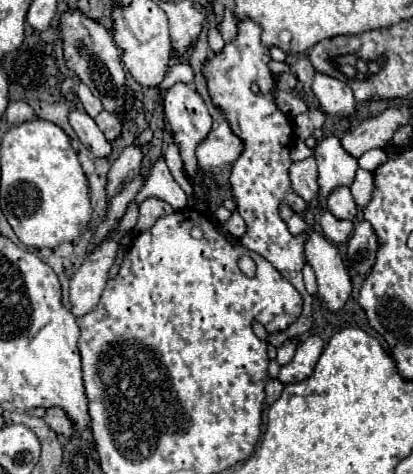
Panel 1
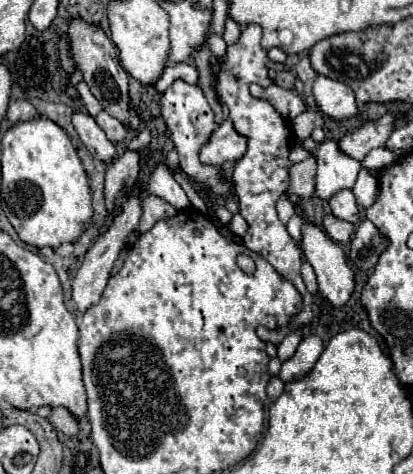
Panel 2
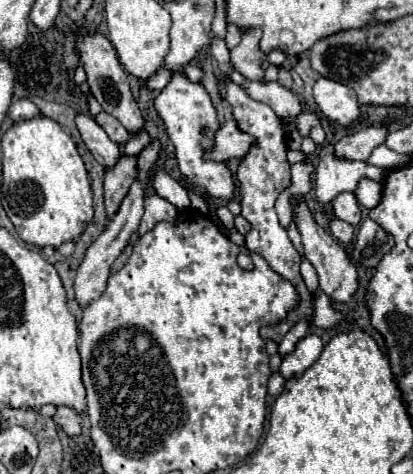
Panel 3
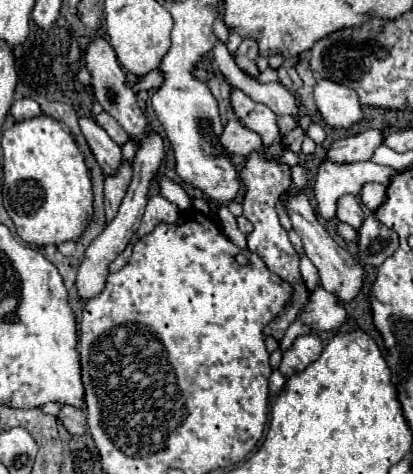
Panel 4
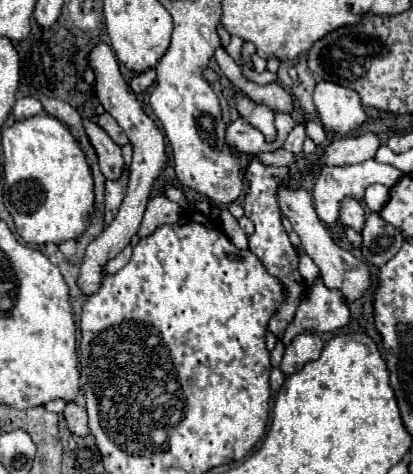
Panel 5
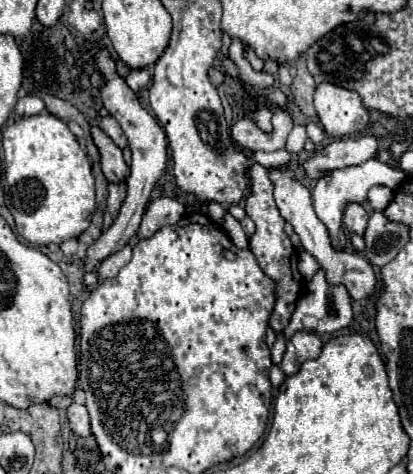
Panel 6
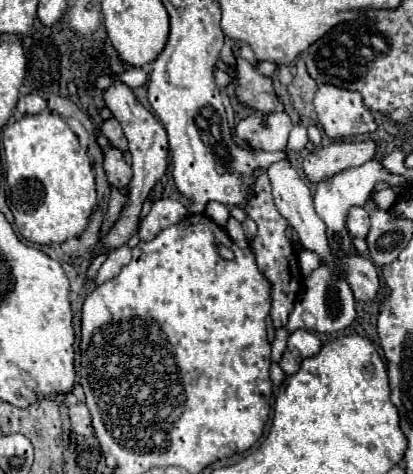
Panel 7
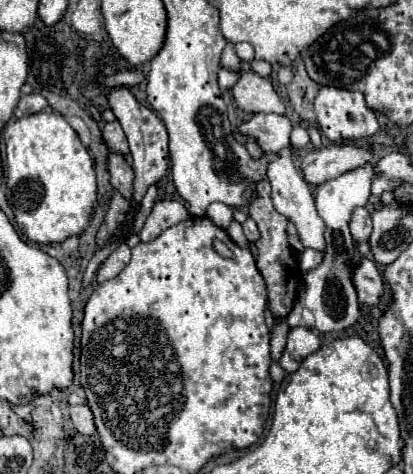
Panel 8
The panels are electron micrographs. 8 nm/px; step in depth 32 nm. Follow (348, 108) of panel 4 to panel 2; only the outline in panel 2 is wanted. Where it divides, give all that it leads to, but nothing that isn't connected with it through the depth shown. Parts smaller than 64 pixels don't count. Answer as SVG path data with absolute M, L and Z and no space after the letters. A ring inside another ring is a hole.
M326 76L316 78L314 98L316 98L322 114L326 114L334 120L344 122L358 114L358 106L356 106L352 88L348 88L346 84L340 84L332 78L326 78Z

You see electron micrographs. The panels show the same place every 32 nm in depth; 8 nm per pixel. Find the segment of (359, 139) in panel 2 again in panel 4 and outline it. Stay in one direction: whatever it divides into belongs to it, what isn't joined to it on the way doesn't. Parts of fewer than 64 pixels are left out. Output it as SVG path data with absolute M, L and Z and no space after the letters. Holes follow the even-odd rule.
M366 130L356 136L340 138L332 142L332 146L326 152L326 158L334 164L352 164L352 162L364 162L370 160L374 150L382 144L382 134L378 130Z

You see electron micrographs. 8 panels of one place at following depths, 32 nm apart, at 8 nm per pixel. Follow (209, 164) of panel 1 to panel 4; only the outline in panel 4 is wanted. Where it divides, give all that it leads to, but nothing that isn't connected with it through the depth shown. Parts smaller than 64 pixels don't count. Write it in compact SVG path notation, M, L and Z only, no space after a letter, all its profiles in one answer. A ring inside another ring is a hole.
M232 118L222 136L220 136L220 144L224 146L224 150L230 154L230 156L248 156L252 152L258 152L258 150L266 150L266 146L262 144L262 138L260 134L248 130L240 120Z

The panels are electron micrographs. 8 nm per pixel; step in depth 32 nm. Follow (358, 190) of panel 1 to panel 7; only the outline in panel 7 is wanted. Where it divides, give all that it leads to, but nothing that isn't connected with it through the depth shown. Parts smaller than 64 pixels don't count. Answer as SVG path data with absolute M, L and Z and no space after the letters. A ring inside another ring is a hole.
M388 188L388 190L382 190L382 192L374 192L372 200L376 202L378 208L390 208L396 202L396 194Z

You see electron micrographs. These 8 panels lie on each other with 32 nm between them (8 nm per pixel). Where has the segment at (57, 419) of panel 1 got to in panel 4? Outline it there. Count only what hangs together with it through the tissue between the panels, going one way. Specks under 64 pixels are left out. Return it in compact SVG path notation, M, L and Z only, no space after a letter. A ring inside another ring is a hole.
M62 406L58 418L64 422L70 434L84 434L86 432L86 410L76 406Z

